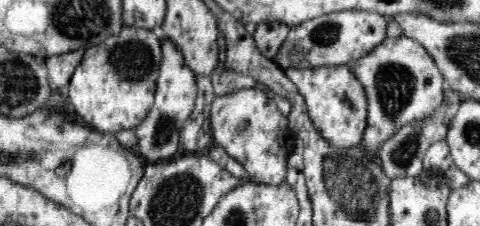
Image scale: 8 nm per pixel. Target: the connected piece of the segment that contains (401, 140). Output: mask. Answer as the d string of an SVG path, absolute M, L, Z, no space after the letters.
M443 83L444 88L444 103L428 117L421 120L414 120L406 125L403 125L393 136L383 143L383 146L377 153L378 162L381 164L382 170L390 177L391 180L400 177L413 177L418 176L423 172L423 161L425 154L433 143L445 139L448 129L448 121L450 117L446 117L448 109L456 111L459 109L463 98L454 90L450 85Z

